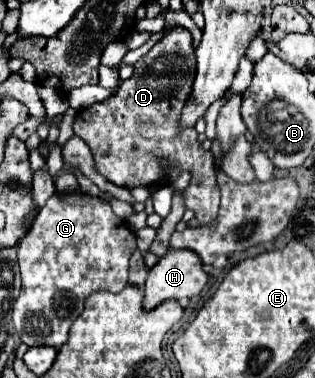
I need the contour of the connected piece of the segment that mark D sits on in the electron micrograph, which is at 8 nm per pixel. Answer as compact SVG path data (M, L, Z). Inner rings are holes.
M174 27L168 31L168 35L162 41L158 41L158 45L152 47L150 53L146 53L144 57L140 57L136 61L134 75L130 79L122 81L120 91L116 95L108 97L102 103L96 103L92 107L78 111L72 129L74 129L74 135L78 135L90 147L92 155L94 155L96 171L118 187L126 187L126 189L154 187L156 183L172 187L172 183L176 181L176 177L182 171L190 171L192 181L182 193L186 197L186 207L196 213L192 223L194 223L194 227L198 227L198 225L206 225L216 219L216 213L220 207L220 191L216 185L216 169L214 169L212 153L204 151L202 145L196 141L196 135L198 135L196 129L184 129L182 133L178 131L178 117L188 99L188 93L192 91L194 75L196 75L196 55L194 55L194 47L192 47L192 35L188 29ZM160 159L168 159L174 163L174 169L170 171L170 179L162 179L164 171L160 167Z

